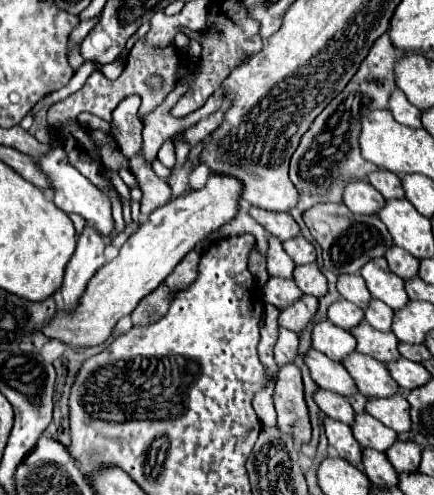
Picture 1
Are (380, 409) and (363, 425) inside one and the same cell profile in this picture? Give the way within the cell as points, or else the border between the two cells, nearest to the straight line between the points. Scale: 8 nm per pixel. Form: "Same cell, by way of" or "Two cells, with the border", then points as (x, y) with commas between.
Two cells, with the border (366, 412), (398, 434)

